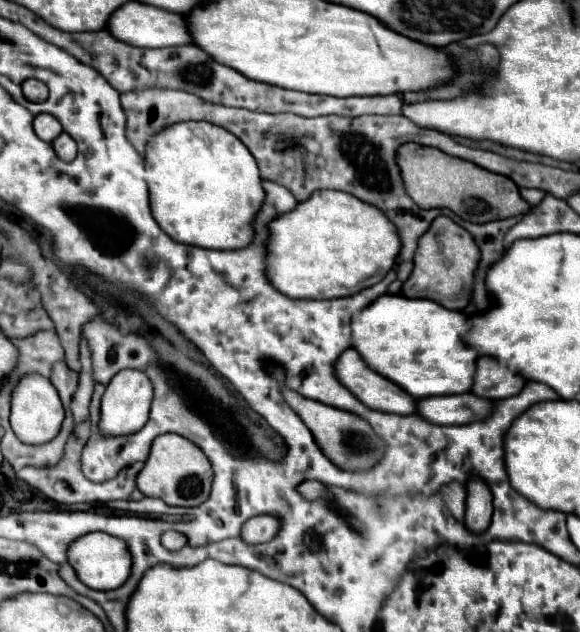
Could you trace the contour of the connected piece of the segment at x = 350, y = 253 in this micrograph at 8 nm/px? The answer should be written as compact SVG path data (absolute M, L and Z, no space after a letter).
M316 190L308 200L298 202L292 214L278 214L278 218L268 222L264 274L278 292L292 300L344 298L380 282L392 268L398 250L398 232L380 210L346 192Z

